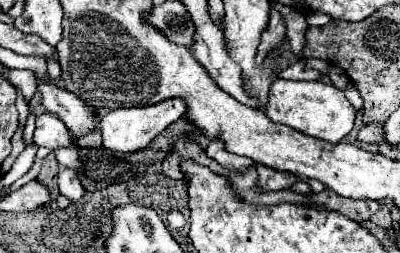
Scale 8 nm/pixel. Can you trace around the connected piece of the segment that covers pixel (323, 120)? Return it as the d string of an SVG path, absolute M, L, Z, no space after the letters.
M276 78L270 86L266 116L276 124L286 124L306 136L314 136L326 140L330 144L338 144L354 126L356 110L348 102L342 90L324 82L294 82Z

